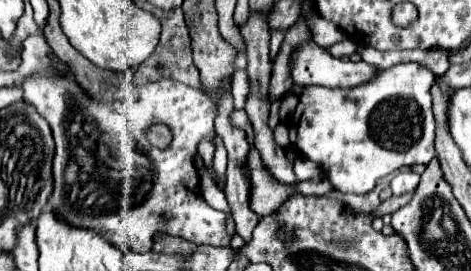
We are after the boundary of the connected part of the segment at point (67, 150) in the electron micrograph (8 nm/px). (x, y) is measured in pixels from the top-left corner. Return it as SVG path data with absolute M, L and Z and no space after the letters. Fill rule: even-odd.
M140 66L134 74L136 87L130 91L130 95L112 103L100 103L98 99L92 99L74 79L60 79L60 75L32 75L32 79L22 83L24 101L32 103L50 123L56 141L52 165L54 191L48 199L48 205L70 225L94 229L114 247L128 247L136 253L150 251L158 235L180 237L192 241L194 245L228 247L230 235L226 231L226 215L212 209L204 201L200 193L200 175L192 161L198 143L202 139L212 139L216 133L216 105L212 99L208 99L208 95L180 81L138 81L138 69ZM156 123L170 127L172 141L166 149L158 149L146 139L148 129Z

